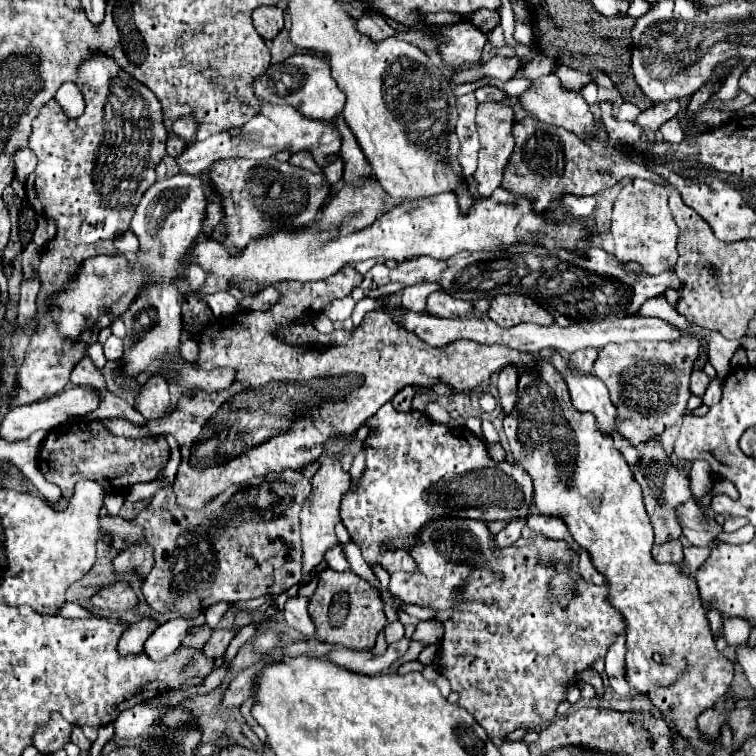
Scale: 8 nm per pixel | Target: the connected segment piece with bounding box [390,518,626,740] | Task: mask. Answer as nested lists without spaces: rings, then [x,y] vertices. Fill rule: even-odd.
[[[438,518],[438,520],[428,522],[424,532],[420,532],[420,536],[416,538],[416,544],[412,544],[412,558],[416,562],[416,572],[396,572],[396,574],[392,574],[390,576],[390,590],[392,590],[392,594],[402,598],[404,602],[412,602],[412,604],[418,604],[422,608],[432,608],[436,612],[434,620],[444,624],[444,638],[440,642],[440,656],[438,656],[438,664],[436,664],[438,672],[444,678],[448,678],[452,690],[460,694],[458,704],[474,716],[474,720],[488,732],[488,736],[492,740],[506,738],[506,734],[514,732],[516,728],[534,730],[538,726],[544,726],[544,724],[552,722],[554,716],[556,716],[556,708],[566,700],[568,684],[578,682],[584,670],[590,670],[598,658],[604,658],[608,648],[626,630],[624,616],[608,600],[608,588],[584,582],[584,578],[574,570],[574,554],[572,554],[572,548],[566,540],[550,540],[550,538],[536,536],[536,542],[532,540],[530,544],[524,544],[524,546],[522,544],[520,546],[512,544],[508,548],[498,548],[496,542],[494,542],[494,534],[488,530],[488,526],[484,522],[480,522],[480,520],[460,520],[460,518]],[[558,564],[570,568],[570,574],[574,576],[576,596],[570,600],[566,610],[560,608],[560,604],[556,600],[552,600],[552,596],[550,596],[550,580],[558,574],[558,570],[556,570]]]

